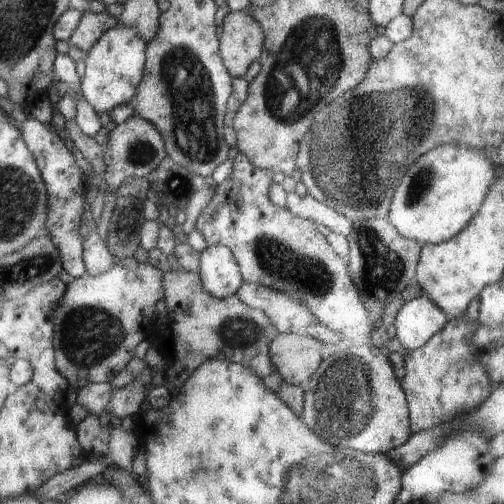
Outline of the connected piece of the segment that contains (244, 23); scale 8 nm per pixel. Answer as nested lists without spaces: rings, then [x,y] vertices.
[[[231,11],[221,27],[222,53],[232,76],[242,79],[266,46],[258,22],[244,11]]]

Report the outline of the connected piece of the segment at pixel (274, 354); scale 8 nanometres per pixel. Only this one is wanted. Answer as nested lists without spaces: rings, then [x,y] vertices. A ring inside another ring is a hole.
[[[282,332],[270,346],[270,359],[278,374],[288,382],[302,386],[320,366],[322,342],[299,336],[298,333]]]

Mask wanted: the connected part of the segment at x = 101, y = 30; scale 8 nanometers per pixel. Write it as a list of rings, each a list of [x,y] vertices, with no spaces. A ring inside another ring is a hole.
[[[107,10],[102,13],[84,12],[81,25],[74,33],[70,45],[74,45],[86,52],[86,55],[100,42],[100,39],[119,26],[120,19],[112,17]]]

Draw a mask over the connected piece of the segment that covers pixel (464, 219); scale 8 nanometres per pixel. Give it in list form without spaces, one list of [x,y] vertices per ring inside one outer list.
[[[456,144],[434,148],[410,166],[404,184],[396,190],[388,219],[400,234],[410,240],[420,240],[422,244],[438,244],[454,238],[483,206],[486,190],[496,176],[491,165],[492,162],[472,146],[458,146],[458,154]]]

